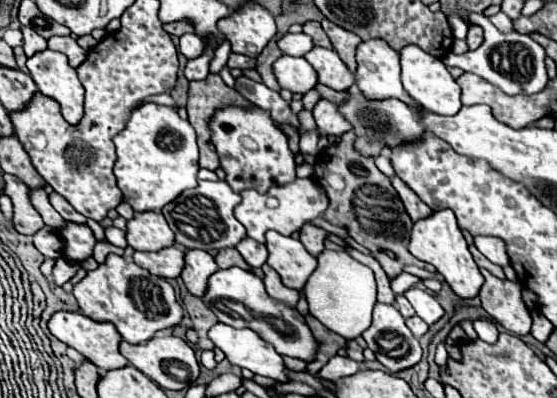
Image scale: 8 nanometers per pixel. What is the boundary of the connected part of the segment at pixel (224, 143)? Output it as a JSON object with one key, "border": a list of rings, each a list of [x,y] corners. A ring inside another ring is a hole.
{"border":[[[230,106],[228,110],[218,110],[210,122],[210,130],[220,164],[226,172],[226,182],[232,190],[242,192],[244,188],[254,188],[258,192],[268,192],[272,186],[296,180],[296,162],[288,148],[288,138],[260,108],[244,110]]]}

